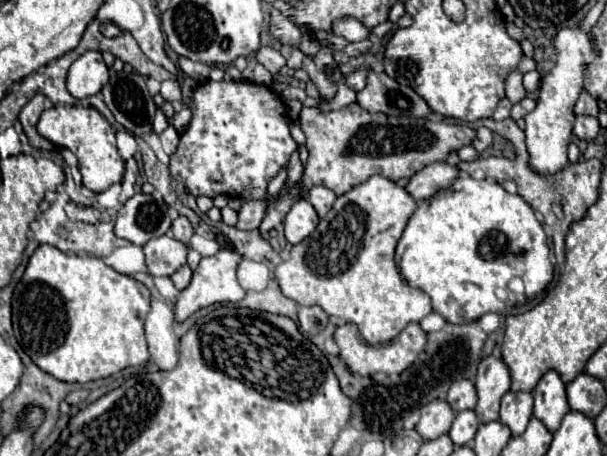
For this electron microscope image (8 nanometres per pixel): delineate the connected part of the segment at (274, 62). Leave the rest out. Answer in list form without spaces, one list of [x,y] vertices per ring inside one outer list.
[[[260,47],[258,53],[256,53],[256,59],[258,59],[258,63],[262,63],[272,75],[276,75],[276,73],[286,65],[286,57],[284,57],[280,51],[272,49],[272,47]]]

